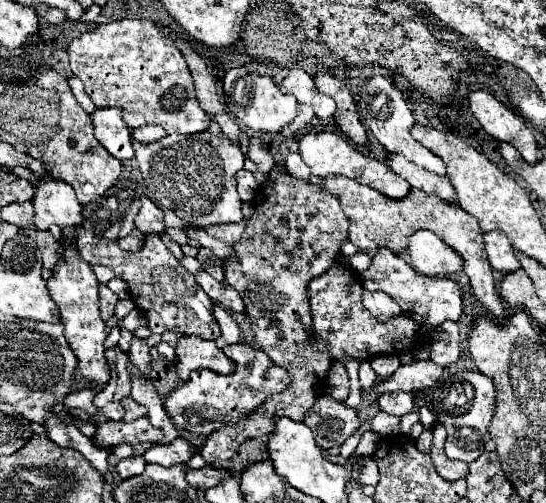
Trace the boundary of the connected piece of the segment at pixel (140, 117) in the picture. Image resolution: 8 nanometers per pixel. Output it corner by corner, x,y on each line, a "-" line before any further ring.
119,19
107,25
99,25
95,31
89,31
73,39
67,51
69,51
71,71
87,85
85,91
89,93
93,103
97,107
119,107
123,111
125,123
131,129
143,125
161,125
167,133
191,135
191,133
201,133
209,127
211,119
201,109
195,97
193,77
185,57
177,49
177,43
171,37
167,37
157,27
157,23
149,19

